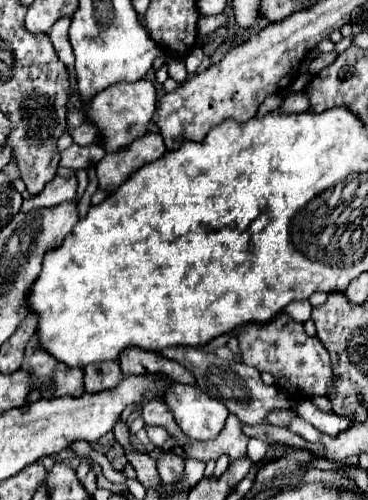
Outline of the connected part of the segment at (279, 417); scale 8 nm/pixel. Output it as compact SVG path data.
M284 409L284 411L274 411L268 419L266 419L266 423L270 423L270 425L280 425L280 427L284 427L284 425L288 425L288 421L294 417L294 413L292 413L292 409Z

